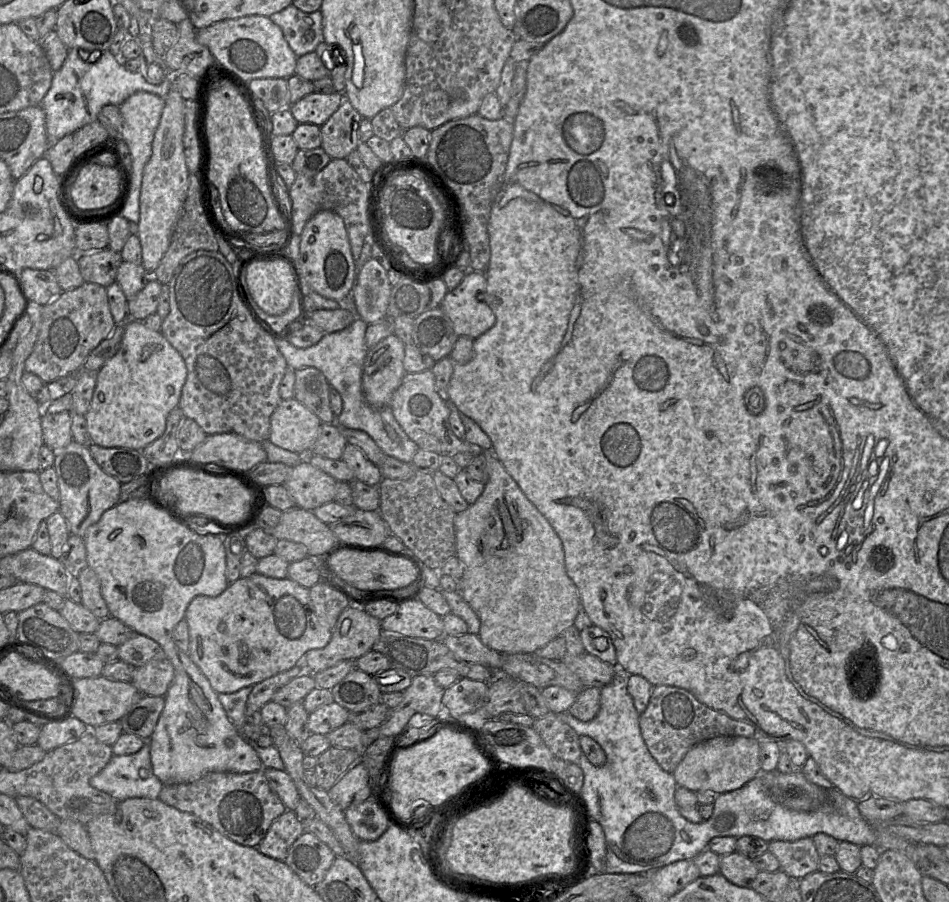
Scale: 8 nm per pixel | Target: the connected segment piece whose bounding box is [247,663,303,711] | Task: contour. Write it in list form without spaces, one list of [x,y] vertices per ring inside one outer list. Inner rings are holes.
[[[297,664],[293,668],[270,677],[252,686],[251,693],[247,700],[247,708],[261,710],[262,707],[272,701],[276,691],[290,683],[294,678],[303,674],[303,667]]]

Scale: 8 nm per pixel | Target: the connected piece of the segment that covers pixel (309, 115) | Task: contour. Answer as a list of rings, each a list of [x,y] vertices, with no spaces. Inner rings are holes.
[[[313,92],[292,104],[290,111],[298,124],[315,124],[321,127],[346,100],[349,99],[344,92]]]

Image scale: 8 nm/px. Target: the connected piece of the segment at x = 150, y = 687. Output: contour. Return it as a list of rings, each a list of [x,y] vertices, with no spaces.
[[[168,659],[151,660],[135,667],[131,684],[147,696],[164,697],[174,678],[174,667]]]

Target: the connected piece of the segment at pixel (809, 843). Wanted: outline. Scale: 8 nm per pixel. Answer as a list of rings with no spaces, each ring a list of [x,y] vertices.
[[[812,837],[796,841],[774,840],[768,843],[768,851],[777,858],[780,865],[778,871],[783,871],[793,881],[818,870],[820,855]]]

